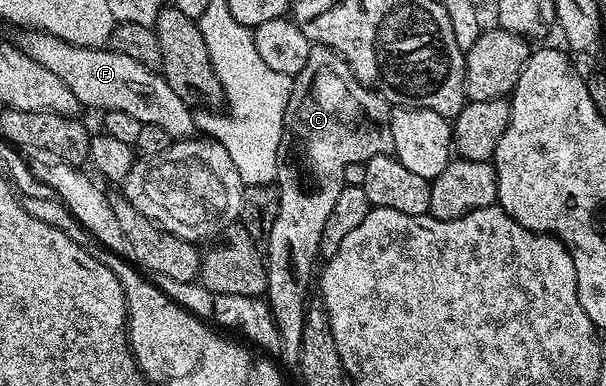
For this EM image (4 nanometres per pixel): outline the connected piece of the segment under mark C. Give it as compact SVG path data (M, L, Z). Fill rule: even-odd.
M318 44L312 45L309 52L309 60L305 60L305 66L301 68L301 72L292 81L291 91L289 92L289 100L285 108L285 120L283 121L283 139L279 145L279 155L277 156L277 164L275 165L275 181L274 185L279 191L279 207L277 208L277 220L273 220L273 232L269 232L265 243L265 301L267 307L271 310L271 316L275 321L277 332L281 338L283 349L281 358L291 365L291 368L298 367L299 353L301 352L301 336L303 335L303 315L305 313L305 301L307 296L307 281L311 278L311 265L314 264L315 258L320 257L319 241L321 240L321 232L325 228L325 220L329 220L329 212L331 205L337 200L341 189L341 179L343 170L349 164L354 162L365 163L373 156L378 154L391 154L391 112L392 107L388 106L382 98L373 90L362 86L347 67L347 63L339 57L338 54L328 50L327 47Z

